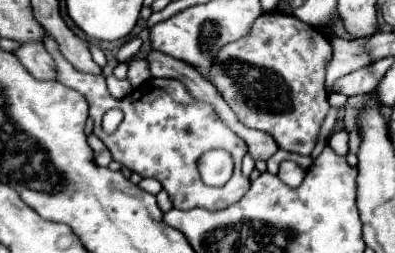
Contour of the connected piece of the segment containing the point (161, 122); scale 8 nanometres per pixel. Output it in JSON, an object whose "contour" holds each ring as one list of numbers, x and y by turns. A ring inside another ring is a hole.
{"contour":[[45,35,45,49,51,53,51,57,57,63,57,79,79,91,83,97,87,97,89,103,89,115,95,121,93,133,109,147,115,161,119,161,123,167,127,167,133,173,139,173,141,177,153,177,157,179,163,189,169,193,175,209,225,209,227,205,239,201,249,189,249,179,241,173,241,159,247,153,245,141,235,135,225,121,215,113,215,109,195,99,187,87,177,79,151,79,145,81,139,89,131,91,123,99,113,99,107,91,105,79,101,75,87,75,79,73,57,49,57,43,51,35],[119,109,123,111,123,121,119,123,115,133,105,133,101,127,101,119,105,111],[211,149,225,149,231,153,235,171,233,177,223,187,207,187,201,181,197,161,205,151]]}

